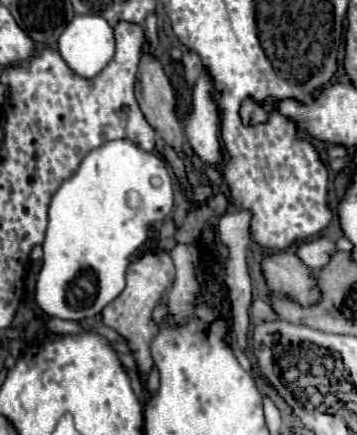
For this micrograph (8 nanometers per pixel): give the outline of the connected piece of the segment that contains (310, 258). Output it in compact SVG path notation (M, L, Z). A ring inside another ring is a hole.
M320 237L308 243L302 243L298 249L298 257L314 271L324 269L330 263L330 257L336 253L336 243L328 237Z

